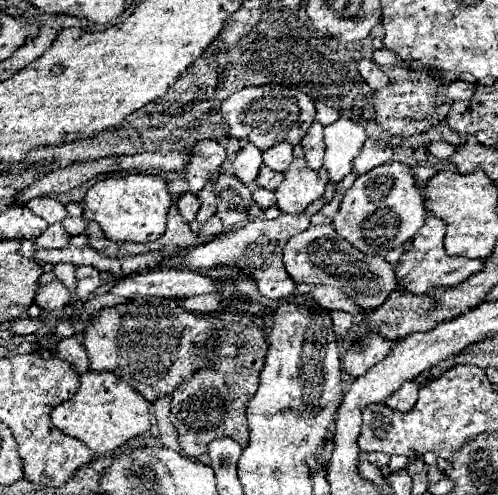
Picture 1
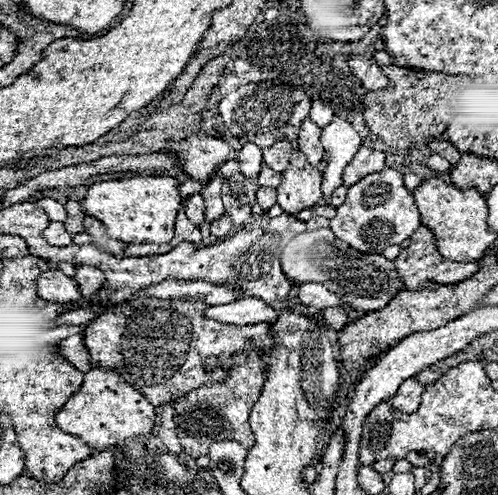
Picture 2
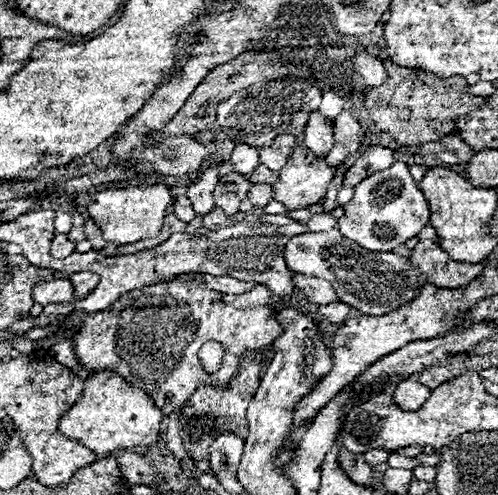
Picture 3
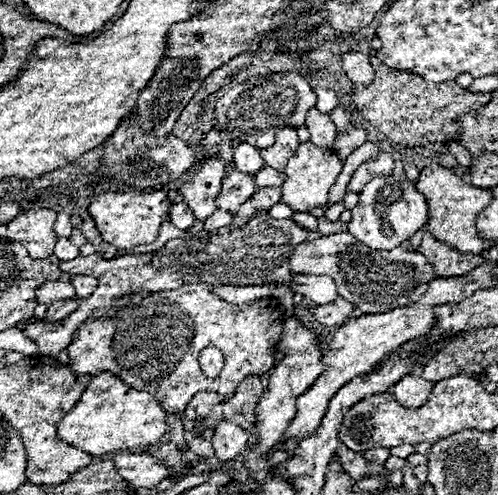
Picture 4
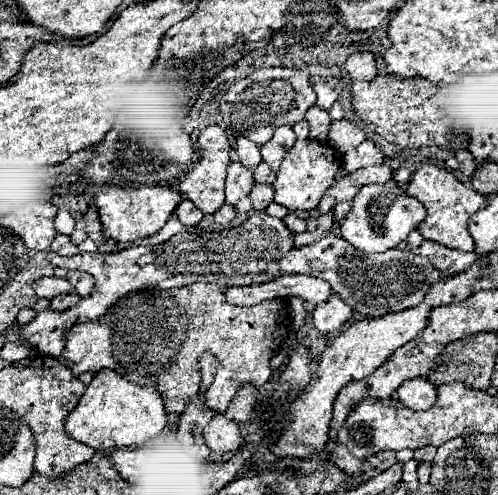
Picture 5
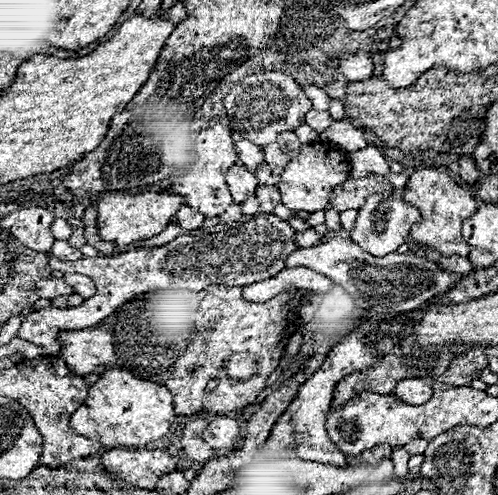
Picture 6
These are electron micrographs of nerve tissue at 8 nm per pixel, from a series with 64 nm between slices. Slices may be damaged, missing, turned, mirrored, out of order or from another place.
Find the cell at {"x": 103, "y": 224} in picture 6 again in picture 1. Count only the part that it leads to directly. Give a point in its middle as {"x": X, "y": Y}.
{"x": 131, "y": 209}

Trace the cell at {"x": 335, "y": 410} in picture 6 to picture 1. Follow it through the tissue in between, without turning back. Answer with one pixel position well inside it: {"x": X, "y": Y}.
{"x": 449, "y": 411}

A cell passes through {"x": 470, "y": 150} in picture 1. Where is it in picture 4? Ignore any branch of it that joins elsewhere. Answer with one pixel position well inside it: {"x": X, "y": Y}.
{"x": 490, "y": 170}

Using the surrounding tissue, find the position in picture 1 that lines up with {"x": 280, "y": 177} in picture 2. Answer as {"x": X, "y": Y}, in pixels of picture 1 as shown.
{"x": 279, "y": 177}

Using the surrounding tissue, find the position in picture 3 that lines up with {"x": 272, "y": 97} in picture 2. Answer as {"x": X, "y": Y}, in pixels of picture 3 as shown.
{"x": 280, "y": 98}

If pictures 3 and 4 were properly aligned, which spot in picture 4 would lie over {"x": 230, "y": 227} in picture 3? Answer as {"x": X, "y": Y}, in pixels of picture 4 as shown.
{"x": 231, "y": 232}

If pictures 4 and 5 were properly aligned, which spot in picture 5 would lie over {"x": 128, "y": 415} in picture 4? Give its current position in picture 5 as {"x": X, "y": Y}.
{"x": 125, "y": 411}

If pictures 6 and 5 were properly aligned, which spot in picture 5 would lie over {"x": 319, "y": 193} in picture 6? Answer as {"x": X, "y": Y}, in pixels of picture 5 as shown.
{"x": 312, "y": 190}

